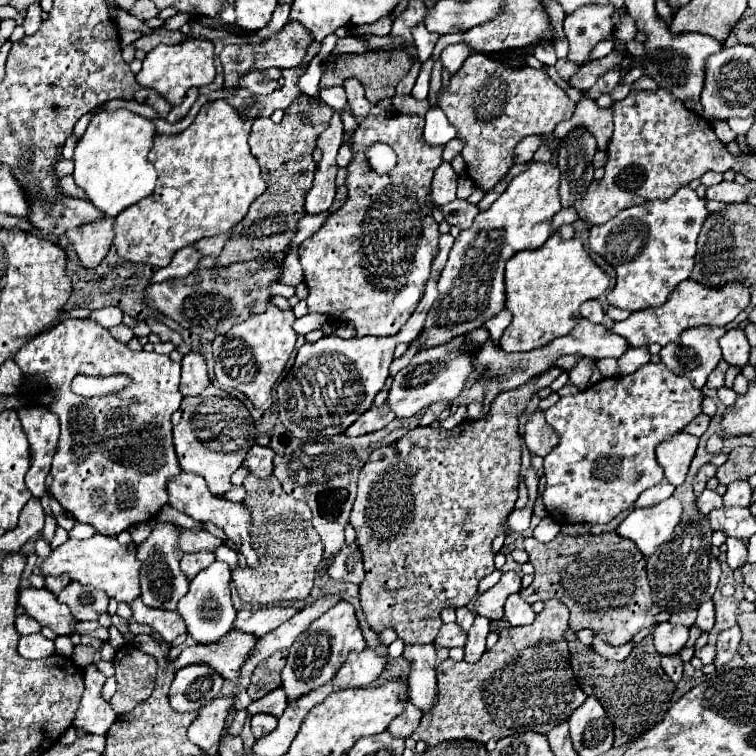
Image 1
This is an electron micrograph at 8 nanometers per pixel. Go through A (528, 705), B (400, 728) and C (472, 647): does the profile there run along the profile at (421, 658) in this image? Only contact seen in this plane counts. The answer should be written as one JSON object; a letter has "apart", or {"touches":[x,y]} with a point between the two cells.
{"A":{"touches":[436,675]},"B":{"touches":[416,707]},"C":"apart"}

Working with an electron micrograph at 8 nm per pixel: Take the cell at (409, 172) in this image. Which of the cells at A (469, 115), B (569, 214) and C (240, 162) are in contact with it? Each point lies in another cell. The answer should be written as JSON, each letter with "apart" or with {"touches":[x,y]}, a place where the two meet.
{"A":"apart","B":"apart","C":"apart"}

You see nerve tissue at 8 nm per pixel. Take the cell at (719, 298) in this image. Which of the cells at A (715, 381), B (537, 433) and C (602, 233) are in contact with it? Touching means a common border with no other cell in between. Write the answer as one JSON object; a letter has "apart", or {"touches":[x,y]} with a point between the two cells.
{"A":"apart","B":"apart","C":{"touches":[666,299]}}

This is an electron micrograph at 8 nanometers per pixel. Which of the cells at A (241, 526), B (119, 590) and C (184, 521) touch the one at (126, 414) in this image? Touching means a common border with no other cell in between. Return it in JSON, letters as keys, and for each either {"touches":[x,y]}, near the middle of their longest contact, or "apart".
{"A":{"touches":[167,484]},"B":{"touches":[105,535]},"C":{"touches":[159,510]}}

